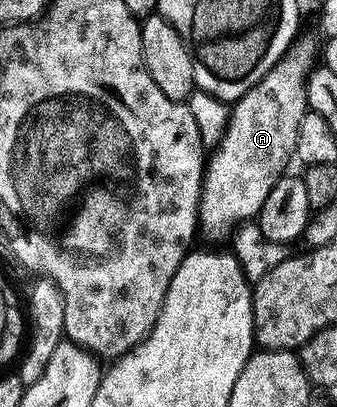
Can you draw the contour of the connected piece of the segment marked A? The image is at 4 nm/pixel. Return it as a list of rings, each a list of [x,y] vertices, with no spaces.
[[[297,36],[278,63],[231,106],[224,134],[206,161],[198,220],[201,234],[224,237],[239,221],[255,218],[274,183],[285,176],[284,168],[296,152],[298,127],[310,112],[308,76],[318,65],[318,41],[316,45],[314,38],[304,36]]]

